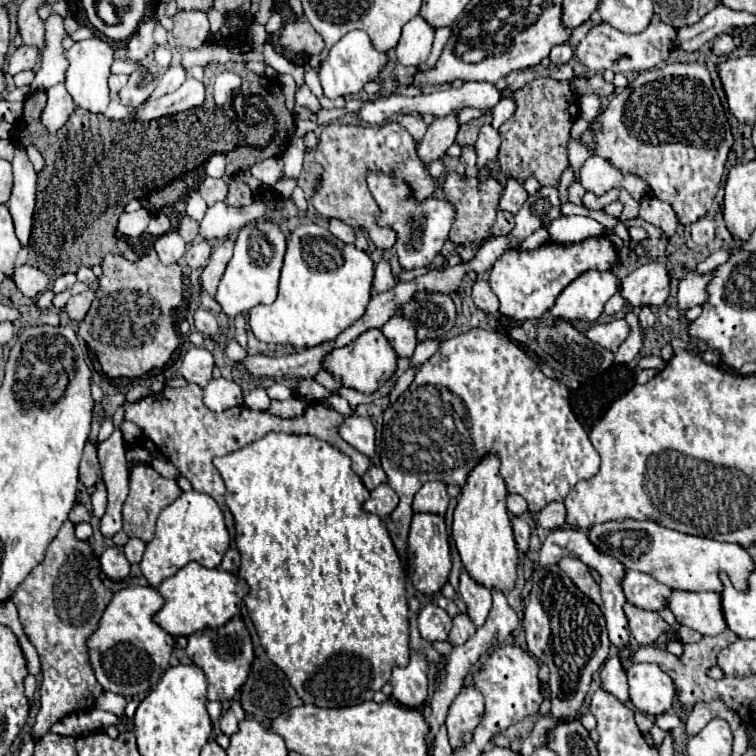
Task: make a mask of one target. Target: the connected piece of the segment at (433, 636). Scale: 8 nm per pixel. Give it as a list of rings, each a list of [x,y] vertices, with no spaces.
[[[427,604],[421,608],[417,620],[419,620],[419,632],[425,640],[429,642],[447,640],[451,630],[451,616],[443,608],[435,604]]]

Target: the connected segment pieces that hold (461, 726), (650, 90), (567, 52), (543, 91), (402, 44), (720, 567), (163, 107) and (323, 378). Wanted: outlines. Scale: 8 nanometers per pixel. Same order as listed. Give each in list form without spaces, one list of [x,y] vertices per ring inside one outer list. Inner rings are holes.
[[[467,686],[459,692],[445,720],[453,748],[459,748],[469,736],[473,736],[473,728],[477,726],[477,720],[481,720],[481,708],[485,708],[485,702],[475,688]]]
[[[697,62],[667,64],[663,68],[641,72],[633,84],[617,94],[609,106],[593,120],[591,132],[595,136],[595,152],[613,168],[619,168],[623,174],[633,174],[645,180],[657,200],[671,204],[679,224],[691,224],[707,214],[719,190],[717,182],[721,182],[727,154],[733,144],[731,128],[719,96],[713,90],[709,70]]]
[[[557,44],[551,50],[551,54],[549,54],[549,58],[551,58],[553,64],[567,64],[571,60],[571,56],[573,56],[573,50],[571,50],[569,44]]]
[[[533,80],[533,84],[513,94],[517,104],[513,116],[501,126],[499,164],[501,172],[523,182],[533,176],[541,186],[557,186],[563,170],[569,166],[567,140],[573,122],[579,118],[579,102],[565,80]]]
[[[415,16],[403,26],[401,40],[397,44],[397,62],[403,66],[421,66],[429,58],[435,30],[421,18]]]
[[[623,520],[623,522],[605,522],[597,524],[589,530],[589,538],[597,548],[617,556],[629,570],[651,574],[673,590],[689,590],[689,592],[721,592],[723,582],[719,574],[727,574],[733,586],[741,592],[747,592],[747,578],[755,570],[755,562],[749,552],[731,542],[717,542],[703,536],[689,536],[669,528],[659,526],[657,522],[639,522],[639,520]]]
[[[187,78],[183,82],[181,88],[177,88],[171,94],[165,94],[159,100],[151,100],[145,110],[141,110],[141,116],[137,116],[137,120],[157,120],[161,116],[171,116],[177,112],[185,112],[189,108],[201,106],[205,100],[205,86],[203,82],[195,80],[195,78]]]
[[[319,370],[313,380],[319,382],[321,386],[325,386],[327,390],[337,390],[337,388],[341,388],[341,384],[339,384],[337,380],[333,380],[333,376],[331,376],[329,372],[325,372],[325,370]]]

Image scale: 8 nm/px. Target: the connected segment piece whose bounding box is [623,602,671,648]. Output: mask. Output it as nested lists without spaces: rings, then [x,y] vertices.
[[[625,604],[623,606],[625,610],[625,616],[629,620],[629,628],[631,628],[631,638],[629,638],[629,644],[633,648],[639,648],[639,646],[651,646],[655,644],[655,640],[669,632],[669,624],[657,614],[657,612],[647,612],[647,610],[641,610],[641,608],[635,608],[633,604]]]

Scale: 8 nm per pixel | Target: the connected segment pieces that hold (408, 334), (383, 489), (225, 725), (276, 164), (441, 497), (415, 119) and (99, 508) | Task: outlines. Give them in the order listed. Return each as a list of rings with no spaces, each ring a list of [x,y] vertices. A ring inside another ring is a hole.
[[[395,314],[381,328],[381,332],[385,334],[385,338],[389,340],[391,348],[395,350],[395,354],[399,358],[411,358],[413,356],[413,350],[417,346],[417,338],[415,338],[415,328],[413,328],[413,324],[409,320]]]
[[[379,484],[371,492],[371,498],[363,504],[363,510],[377,514],[381,520],[387,520],[391,516],[393,508],[397,508],[397,500],[399,500],[399,496],[389,488],[389,484]]]
[[[235,700],[231,704],[231,708],[221,716],[221,732],[227,734],[227,736],[235,734],[237,728],[239,728],[239,722],[243,720],[243,716],[245,716],[245,712],[243,712],[241,704],[237,704],[237,700]]]
[[[281,158],[261,160],[261,162],[251,166],[251,174],[255,178],[259,178],[263,184],[273,186],[281,178],[281,174],[283,174],[283,162],[281,162]]]
[[[425,482],[413,498],[413,512],[431,512],[443,516],[449,504],[447,486],[443,482]]]
[[[413,114],[403,116],[401,124],[403,124],[403,126],[409,130],[409,134],[413,136],[413,140],[415,140],[415,142],[419,142],[419,140],[423,138],[425,130],[427,130],[427,124],[423,122],[423,118],[421,118],[421,116],[413,116]]]
[[[101,480],[97,482],[97,490],[93,492],[91,500],[93,500],[93,514],[103,516],[105,508],[107,508],[107,492],[105,492],[105,486],[103,486]]]

